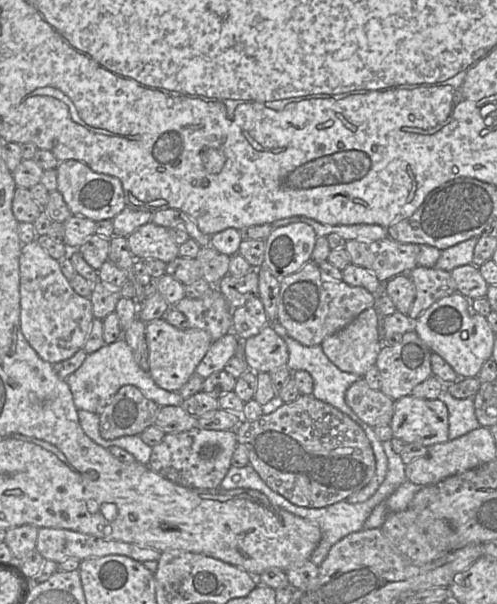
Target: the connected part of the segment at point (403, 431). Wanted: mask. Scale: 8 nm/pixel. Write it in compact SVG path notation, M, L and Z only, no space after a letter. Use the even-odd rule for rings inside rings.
M411 395L395 401L390 422L393 437L426 447L448 438L448 410L440 399L420 399Z

